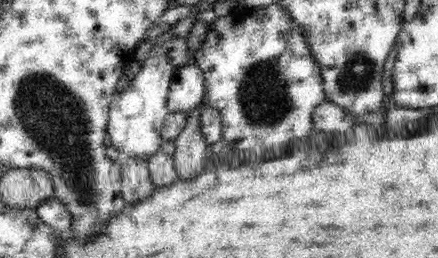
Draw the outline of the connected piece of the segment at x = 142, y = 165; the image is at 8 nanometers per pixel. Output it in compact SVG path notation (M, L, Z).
M130 157L122 164L122 195L125 204L146 199L155 189L149 172L149 160Z

